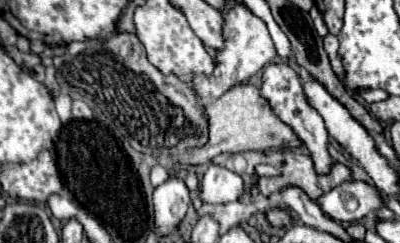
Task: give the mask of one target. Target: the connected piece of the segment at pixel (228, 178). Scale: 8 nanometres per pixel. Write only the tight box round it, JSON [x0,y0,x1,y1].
[199,166,245,204]

